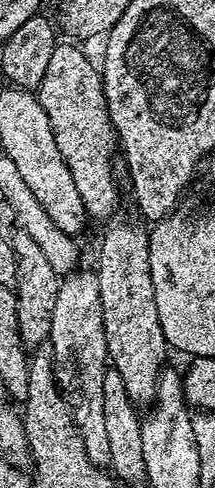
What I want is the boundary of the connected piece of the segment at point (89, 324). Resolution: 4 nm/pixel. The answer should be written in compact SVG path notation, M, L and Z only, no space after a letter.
M77 269L60 280L58 301L54 301L54 317L50 325L48 343L58 354L73 359L77 369L80 370L80 388L76 391L72 418L76 420L76 428L80 430L86 457L90 457L90 461L94 464L108 465L109 442L102 418L102 383L108 363L106 333L102 321L102 305L98 297L98 281L95 274L86 275L82 271Z

